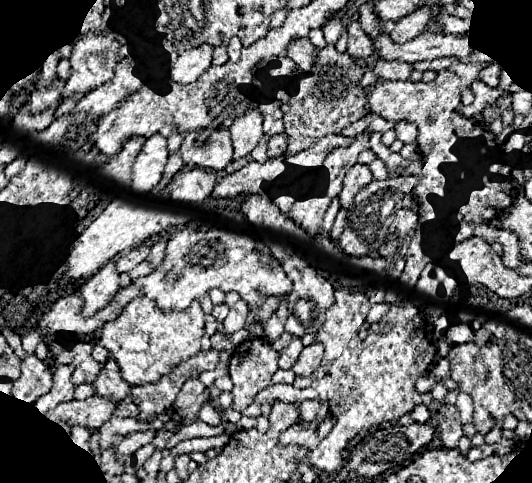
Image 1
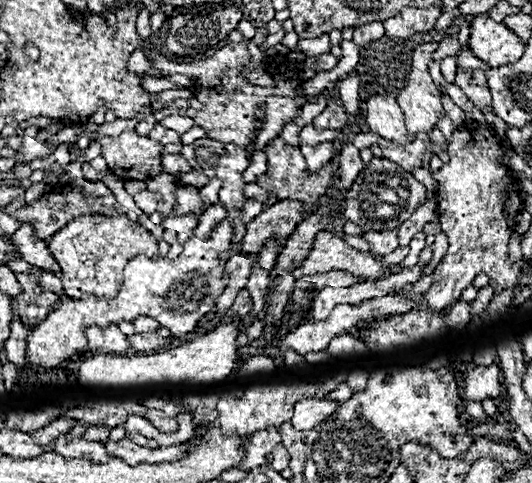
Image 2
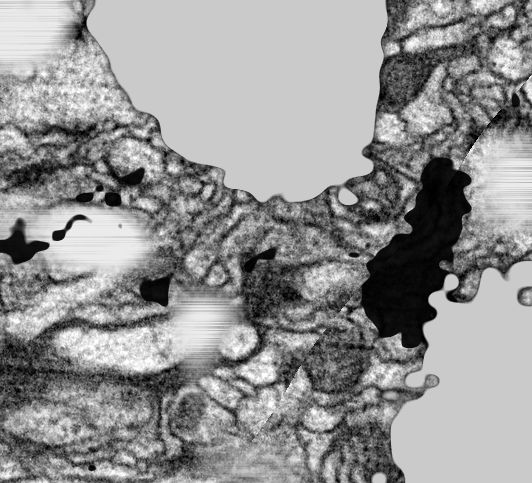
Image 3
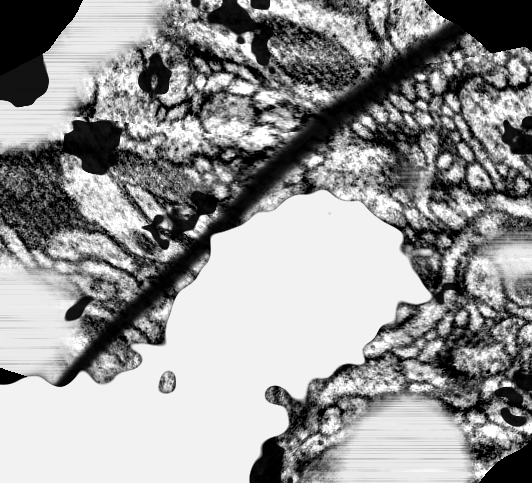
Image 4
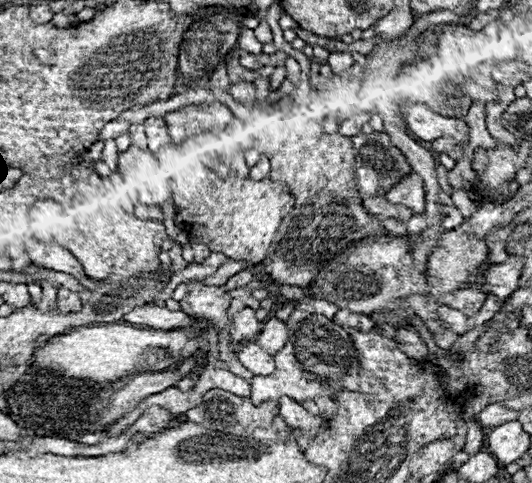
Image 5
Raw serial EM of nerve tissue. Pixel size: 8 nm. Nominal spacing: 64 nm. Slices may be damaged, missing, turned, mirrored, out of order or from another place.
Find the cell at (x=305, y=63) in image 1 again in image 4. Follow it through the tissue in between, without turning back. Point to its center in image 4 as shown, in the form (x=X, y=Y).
(x=369, y=380)

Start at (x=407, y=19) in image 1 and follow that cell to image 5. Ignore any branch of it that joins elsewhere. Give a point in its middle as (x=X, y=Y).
(x=502, y=279)

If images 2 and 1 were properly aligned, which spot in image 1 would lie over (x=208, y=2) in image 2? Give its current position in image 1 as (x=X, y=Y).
(x=409, y=461)

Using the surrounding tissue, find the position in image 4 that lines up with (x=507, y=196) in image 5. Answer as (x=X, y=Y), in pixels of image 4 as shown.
(x=466, y=381)

